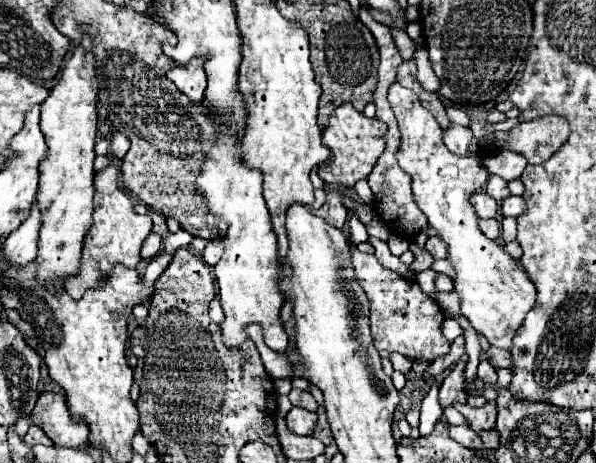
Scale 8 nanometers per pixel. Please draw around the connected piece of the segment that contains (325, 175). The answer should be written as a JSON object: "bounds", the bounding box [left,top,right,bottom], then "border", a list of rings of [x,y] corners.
{"bounds":[318,103,386,187],"border":[[[342,103],[332,111],[328,119],[328,127],[322,131],[322,143],[332,151],[332,163],[320,165],[318,175],[324,183],[344,185],[350,187],[360,179],[366,179],[366,175],[376,165],[376,159],[384,151],[382,135],[386,131],[386,123],[380,123],[378,119],[370,119],[364,113],[356,111],[350,103]]]}

